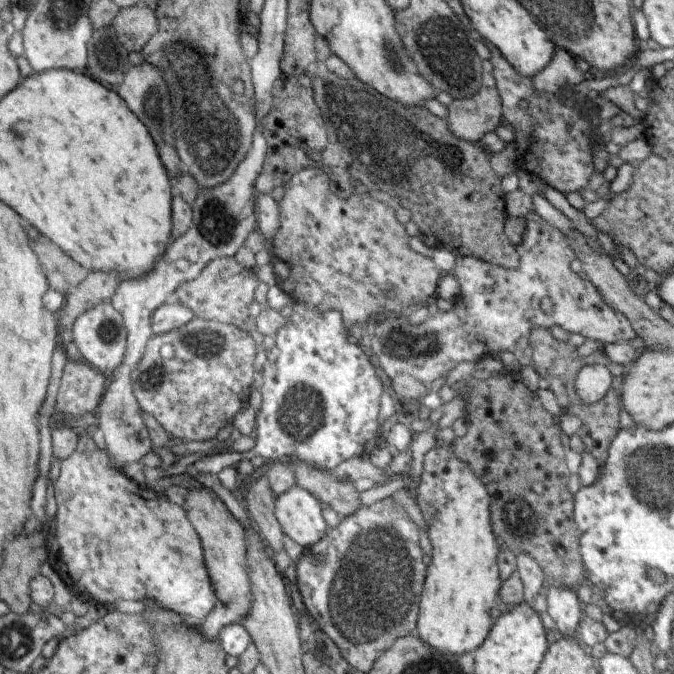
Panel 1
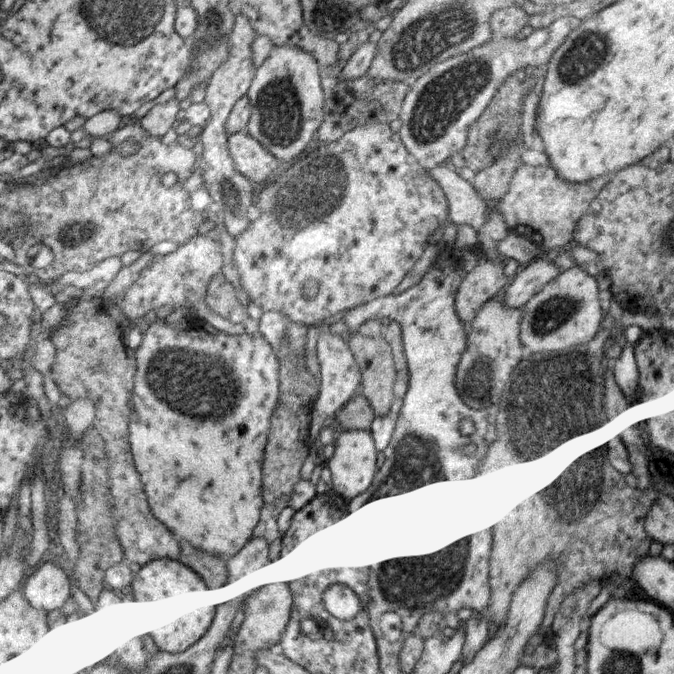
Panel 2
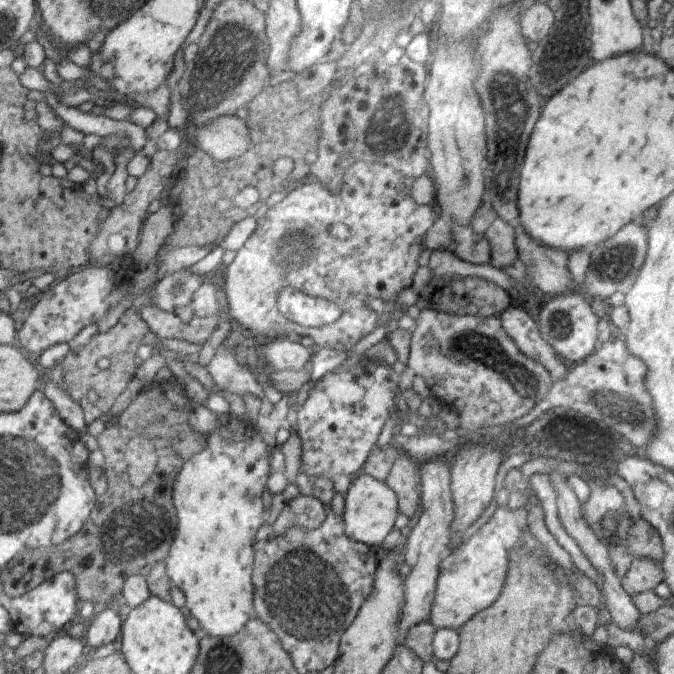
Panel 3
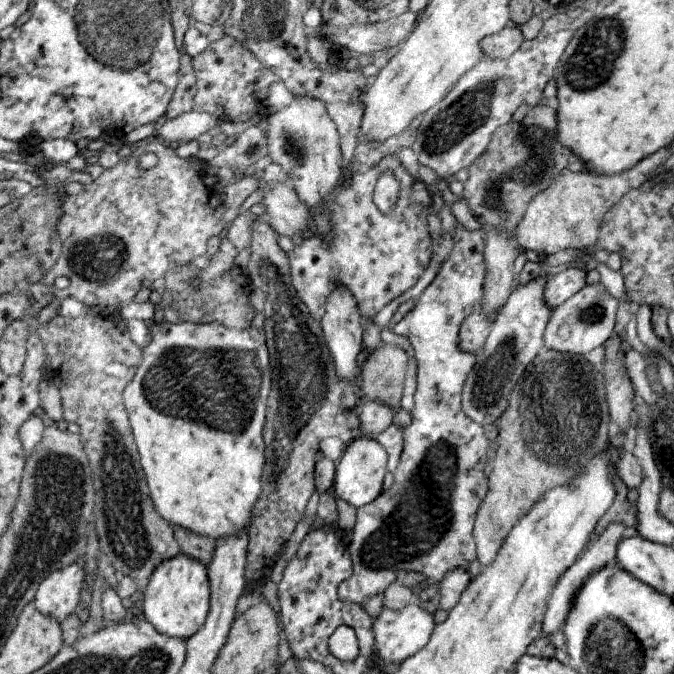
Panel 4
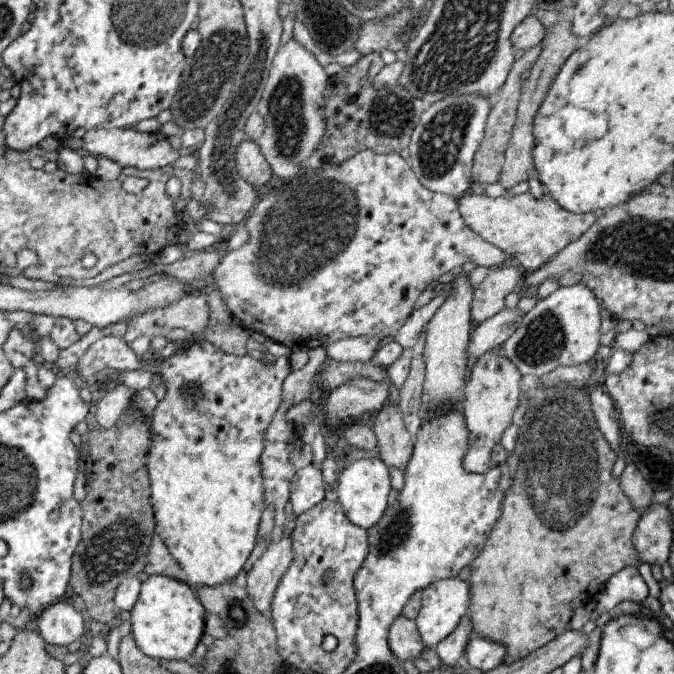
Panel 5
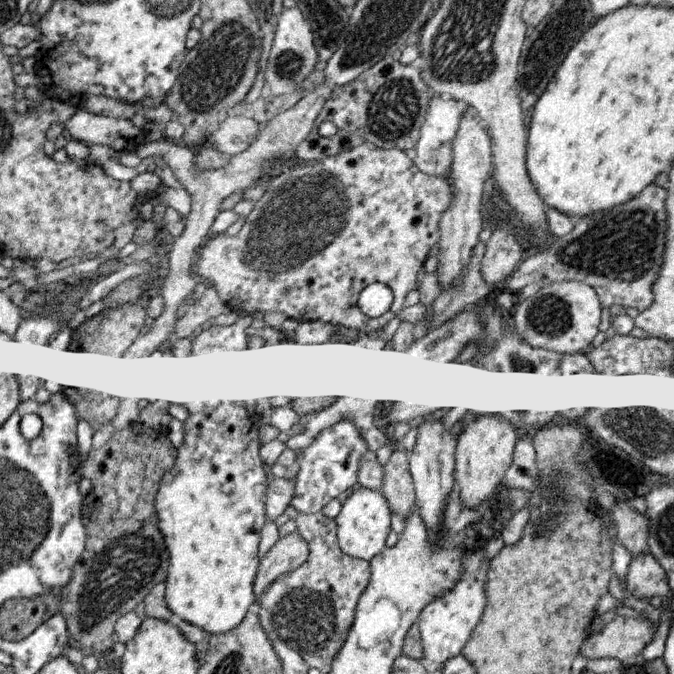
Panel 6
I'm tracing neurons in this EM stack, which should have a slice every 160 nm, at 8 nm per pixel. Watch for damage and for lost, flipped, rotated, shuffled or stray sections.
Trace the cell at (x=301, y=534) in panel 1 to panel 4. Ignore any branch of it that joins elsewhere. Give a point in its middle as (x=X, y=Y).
(x=358, y=479)

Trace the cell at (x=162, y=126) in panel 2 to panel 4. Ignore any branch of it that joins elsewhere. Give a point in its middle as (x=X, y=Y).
(x=189, y=126)

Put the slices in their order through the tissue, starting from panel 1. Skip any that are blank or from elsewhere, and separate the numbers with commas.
1, 3, 6, 5, 2, 4

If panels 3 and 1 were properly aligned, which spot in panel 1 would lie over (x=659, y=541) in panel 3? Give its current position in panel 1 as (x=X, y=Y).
(x=14, y=541)

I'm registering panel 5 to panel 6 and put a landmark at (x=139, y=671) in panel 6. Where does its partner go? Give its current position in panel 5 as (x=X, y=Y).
(x=142, y=638)

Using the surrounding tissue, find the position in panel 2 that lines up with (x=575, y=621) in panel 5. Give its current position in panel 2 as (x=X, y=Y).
(x=578, y=628)

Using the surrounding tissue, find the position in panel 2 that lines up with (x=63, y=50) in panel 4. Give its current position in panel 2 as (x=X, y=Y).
(x=56, y=35)

